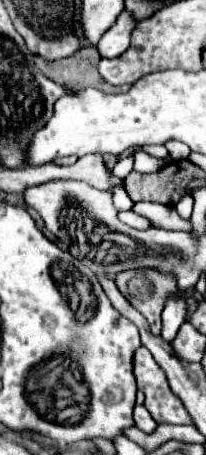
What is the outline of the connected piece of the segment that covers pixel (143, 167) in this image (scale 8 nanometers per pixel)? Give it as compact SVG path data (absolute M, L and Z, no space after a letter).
M138 151L134 155L133 170L140 173L154 173L164 166L165 162L144 153Z

